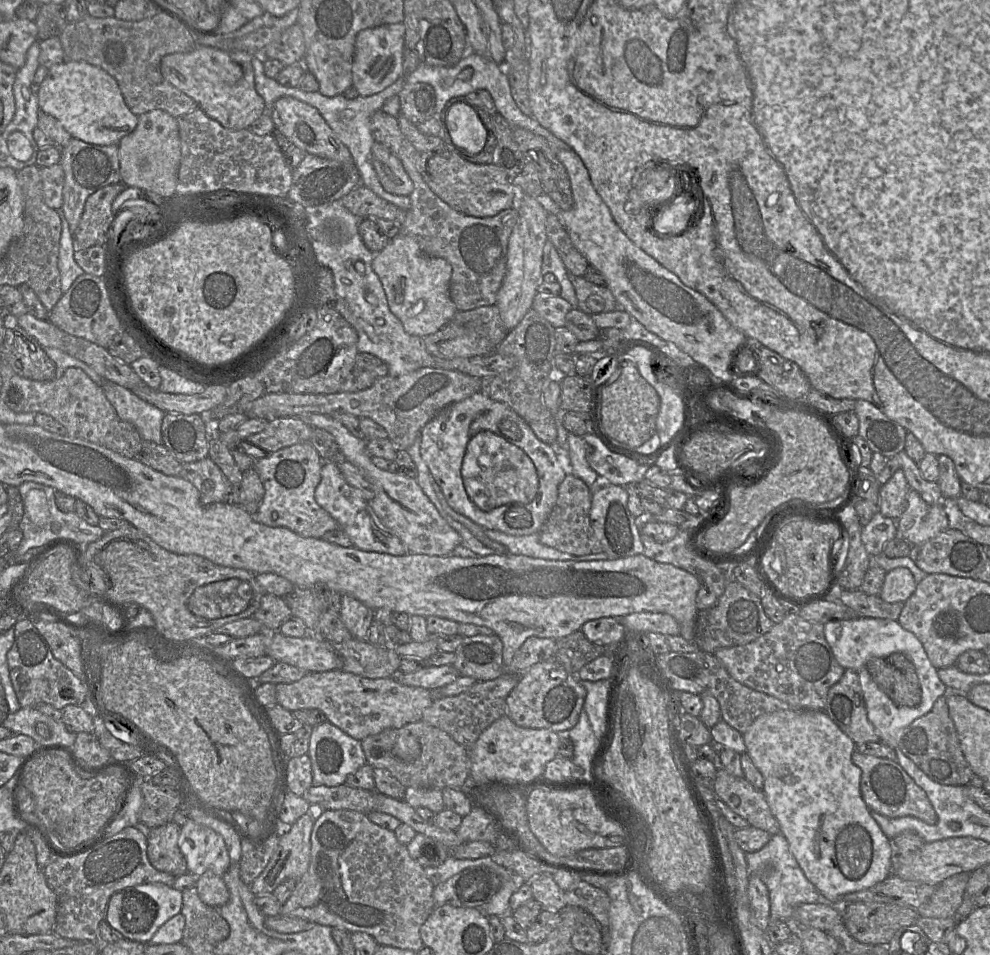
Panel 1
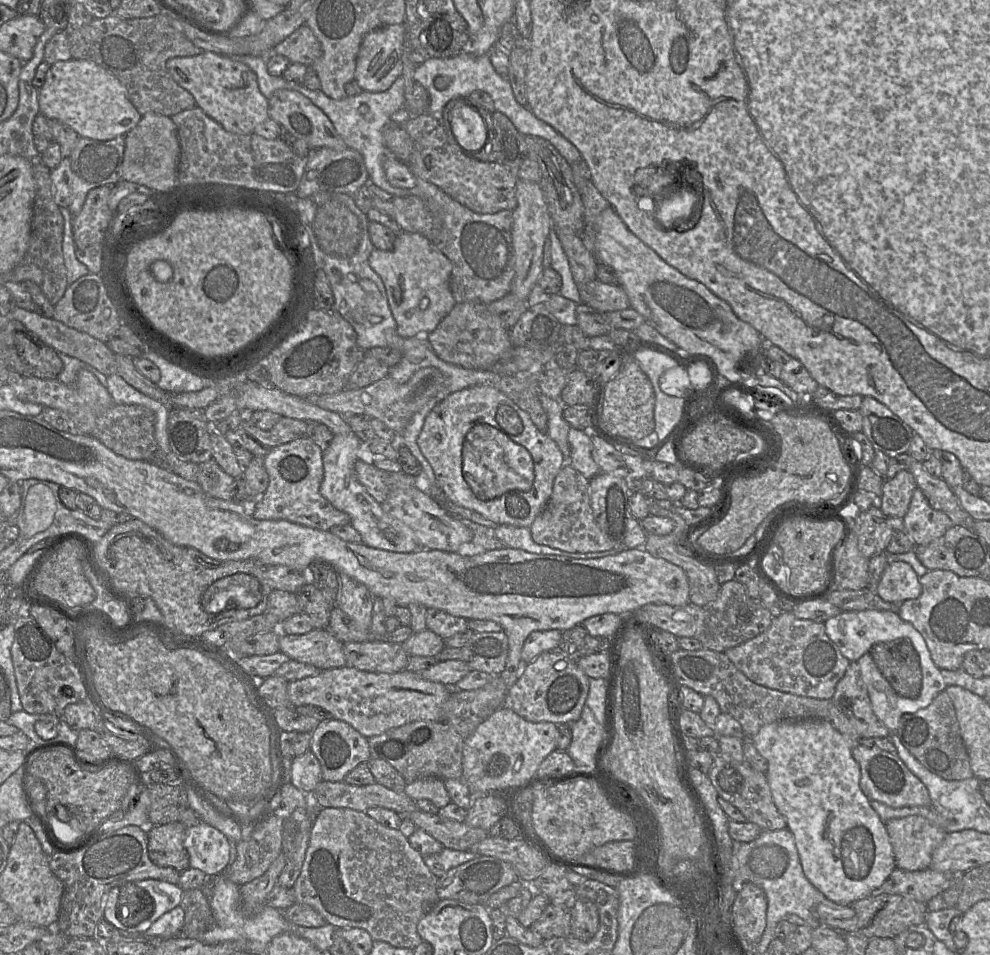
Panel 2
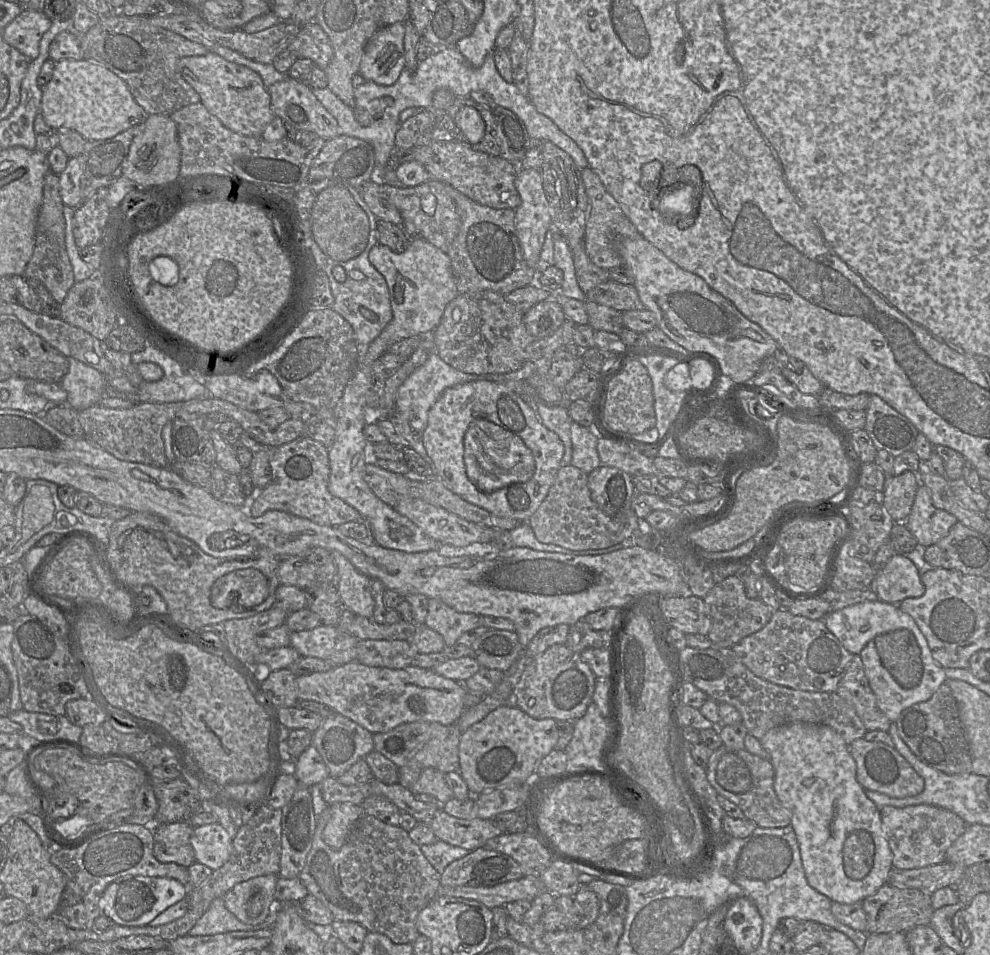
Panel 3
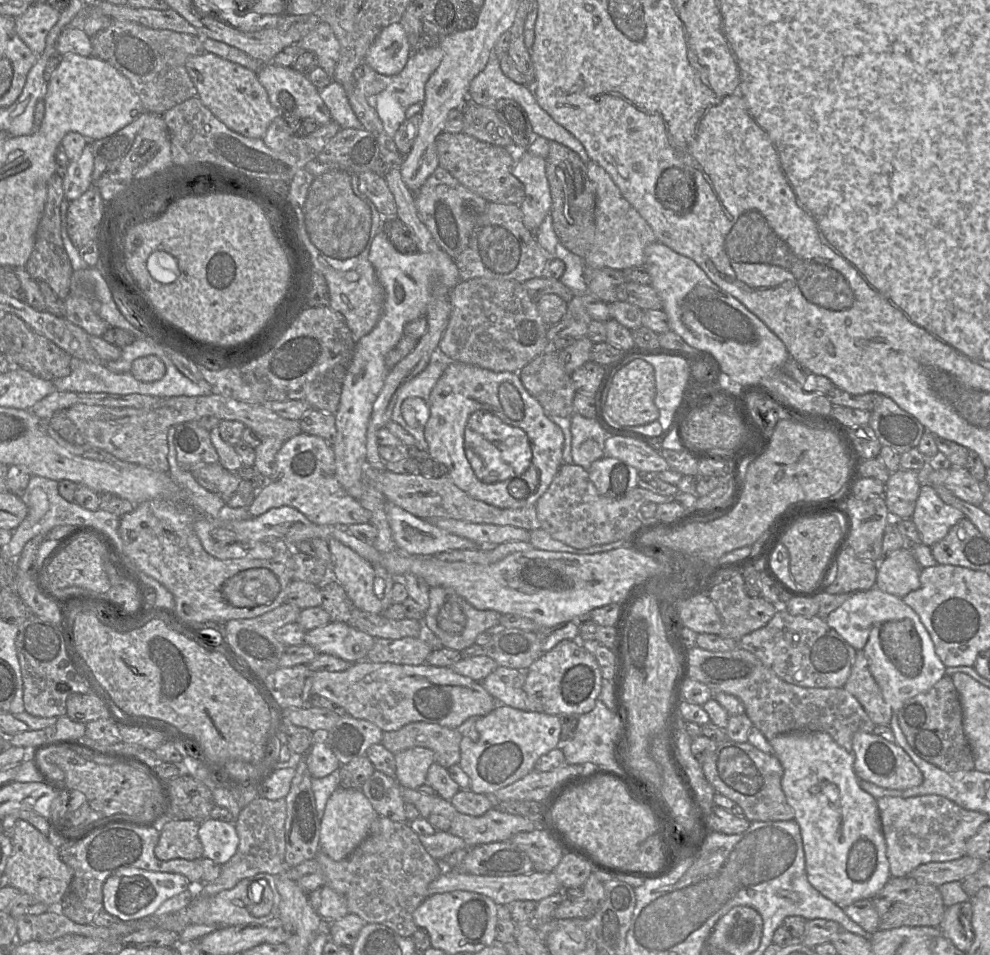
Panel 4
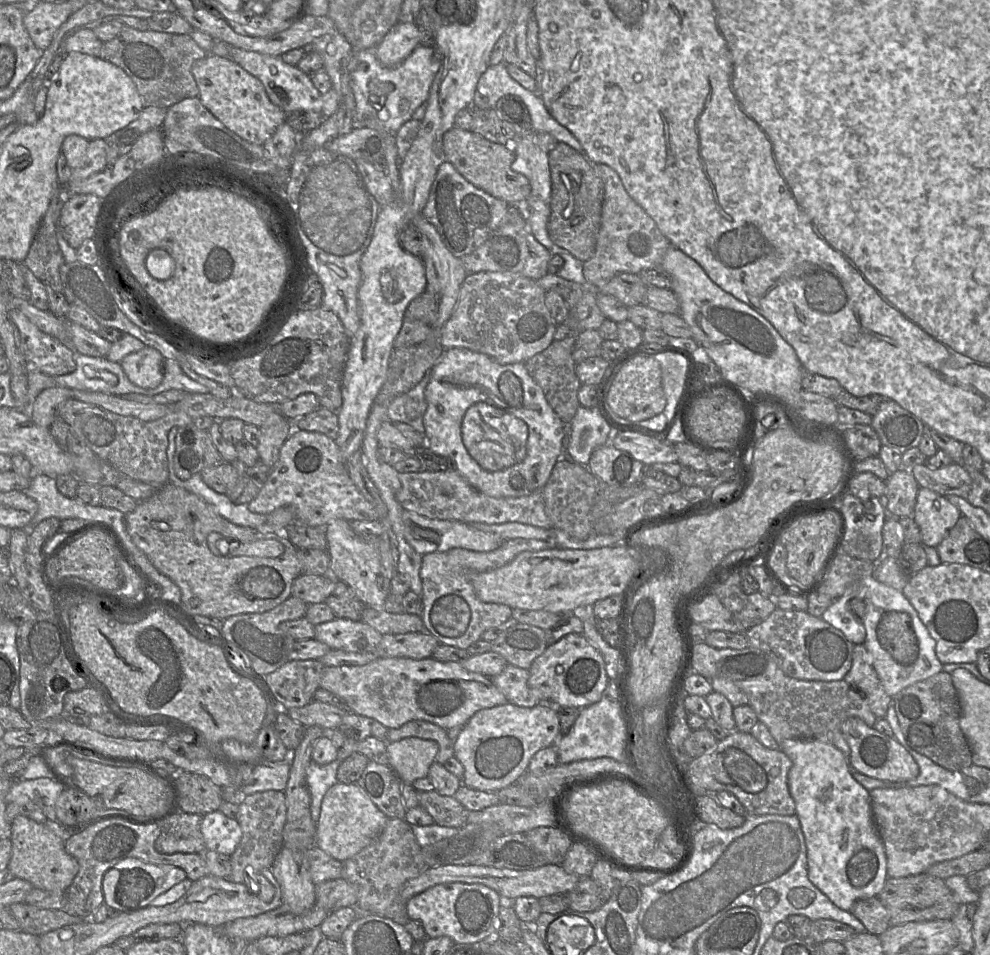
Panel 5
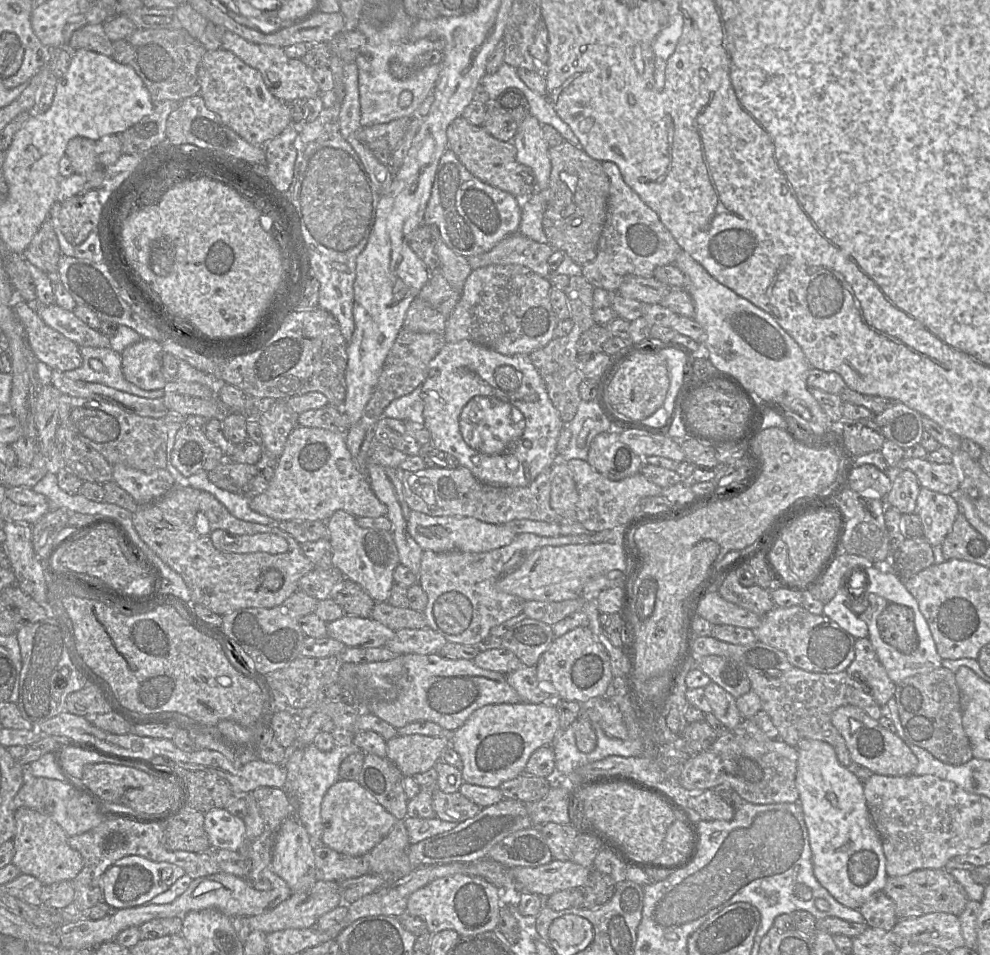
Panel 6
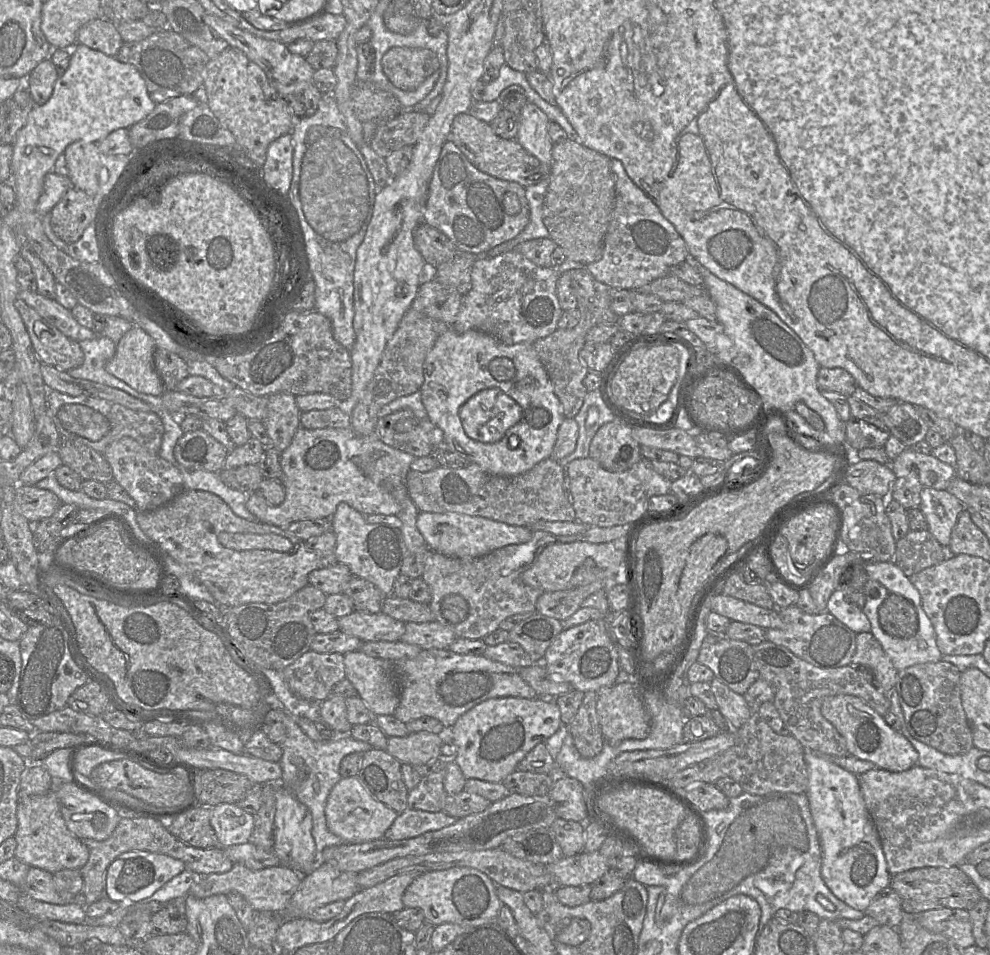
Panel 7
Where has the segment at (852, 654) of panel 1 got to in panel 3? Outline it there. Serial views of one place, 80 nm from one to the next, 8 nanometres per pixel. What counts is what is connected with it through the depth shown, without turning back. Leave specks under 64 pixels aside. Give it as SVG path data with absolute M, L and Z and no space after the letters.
M879 599L863 601L837 611L831 611L824 617L824 623L828 630L853 655L860 654L864 646L877 635L902 628L913 633L922 654L925 655L926 644L916 627L916 622L909 614L899 608L899 604L890 604Z

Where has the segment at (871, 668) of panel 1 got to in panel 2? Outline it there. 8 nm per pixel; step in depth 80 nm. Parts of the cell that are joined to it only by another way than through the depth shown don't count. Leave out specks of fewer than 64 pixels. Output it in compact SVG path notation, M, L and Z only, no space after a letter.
M908 638L876 643L869 652L897 694L909 699L920 696L923 670L919 654Z

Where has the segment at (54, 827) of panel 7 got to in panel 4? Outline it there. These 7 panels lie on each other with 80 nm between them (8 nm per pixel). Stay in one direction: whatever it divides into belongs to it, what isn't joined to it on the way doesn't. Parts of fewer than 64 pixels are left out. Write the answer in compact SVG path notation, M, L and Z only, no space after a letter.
M22 819L15 822L13 831L8 836L12 850L4 874L9 878L9 885L17 888L20 893L36 898L48 909L57 909L73 877L71 868L59 857L59 848L33 825Z

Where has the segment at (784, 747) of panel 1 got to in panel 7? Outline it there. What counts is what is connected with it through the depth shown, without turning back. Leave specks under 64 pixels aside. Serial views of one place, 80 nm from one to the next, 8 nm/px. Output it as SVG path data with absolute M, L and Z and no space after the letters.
M806 749L804 759L809 775L806 795L822 851L821 877L838 899L864 912L872 899L890 885L892 875L888 871L877 830L861 794L858 776Z

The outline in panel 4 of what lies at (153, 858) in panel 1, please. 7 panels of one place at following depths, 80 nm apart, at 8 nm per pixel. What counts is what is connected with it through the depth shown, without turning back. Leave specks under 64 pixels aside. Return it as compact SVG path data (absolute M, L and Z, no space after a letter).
M161 820L155 826L160 827L159 841L155 855L159 860L172 859L200 860L203 857L203 846L198 836L202 821L197 820Z

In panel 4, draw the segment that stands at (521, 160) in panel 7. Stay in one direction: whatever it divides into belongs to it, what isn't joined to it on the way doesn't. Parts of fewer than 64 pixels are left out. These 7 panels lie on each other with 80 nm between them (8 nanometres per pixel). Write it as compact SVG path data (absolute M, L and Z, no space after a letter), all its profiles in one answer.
M442 132L436 140L439 166L483 199L497 204L520 205L525 198L525 189L513 174L513 158L508 149L480 141L463 132Z

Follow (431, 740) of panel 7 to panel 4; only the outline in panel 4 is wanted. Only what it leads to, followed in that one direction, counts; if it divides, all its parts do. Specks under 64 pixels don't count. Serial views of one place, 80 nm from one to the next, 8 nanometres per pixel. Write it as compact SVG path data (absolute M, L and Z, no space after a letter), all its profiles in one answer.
M415 747L394 755L396 780L401 787L417 790L425 783L428 769L434 762L434 752L428 748Z

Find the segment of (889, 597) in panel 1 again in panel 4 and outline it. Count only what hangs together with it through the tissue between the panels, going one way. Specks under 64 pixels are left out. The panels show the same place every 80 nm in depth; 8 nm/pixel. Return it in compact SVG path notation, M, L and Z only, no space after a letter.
M900 549L883 556L878 562L875 586L903 598L920 587L921 569L912 551Z

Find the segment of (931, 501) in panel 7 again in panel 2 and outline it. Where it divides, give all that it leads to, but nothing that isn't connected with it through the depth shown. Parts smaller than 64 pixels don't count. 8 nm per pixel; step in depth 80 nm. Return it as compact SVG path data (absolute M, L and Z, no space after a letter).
M920 488L914 490L908 510L904 517L897 522L913 541L914 545L926 545L938 539L953 525L952 520L944 512L933 509Z

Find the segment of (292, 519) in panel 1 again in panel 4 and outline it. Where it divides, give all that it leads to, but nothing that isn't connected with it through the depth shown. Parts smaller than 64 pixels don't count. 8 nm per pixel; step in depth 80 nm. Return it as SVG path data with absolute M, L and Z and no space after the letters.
M304 432L284 442L276 455L275 470L249 506L253 517L272 508L290 506L301 512L312 523L343 527L369 523L370 512L359 500L350 496L336 478L335 455L332 446L319 437Z

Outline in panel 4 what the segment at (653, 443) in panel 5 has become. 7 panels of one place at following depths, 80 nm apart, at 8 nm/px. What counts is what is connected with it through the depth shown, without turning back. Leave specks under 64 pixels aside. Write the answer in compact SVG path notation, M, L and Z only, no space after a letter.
M608 436L605 441L605 456L617 458L638 471L662 472L669 469L666 460L646 442L635 439Z

